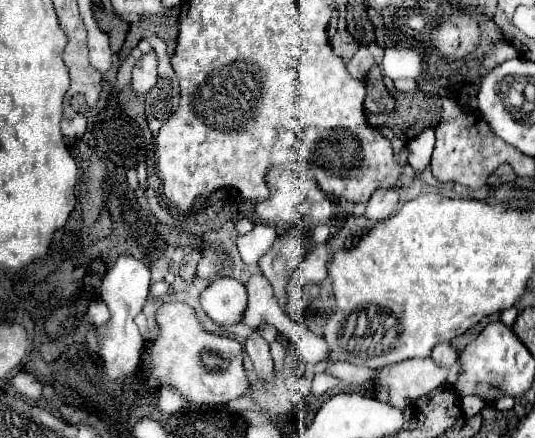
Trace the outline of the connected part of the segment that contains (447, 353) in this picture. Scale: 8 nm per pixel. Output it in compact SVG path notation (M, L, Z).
M443 342L443 344L437 344L433 350L431 350L431 358L437 362L437 366L451 366L455 360L457 360L457 352L453 350L453 346L449 342Z

